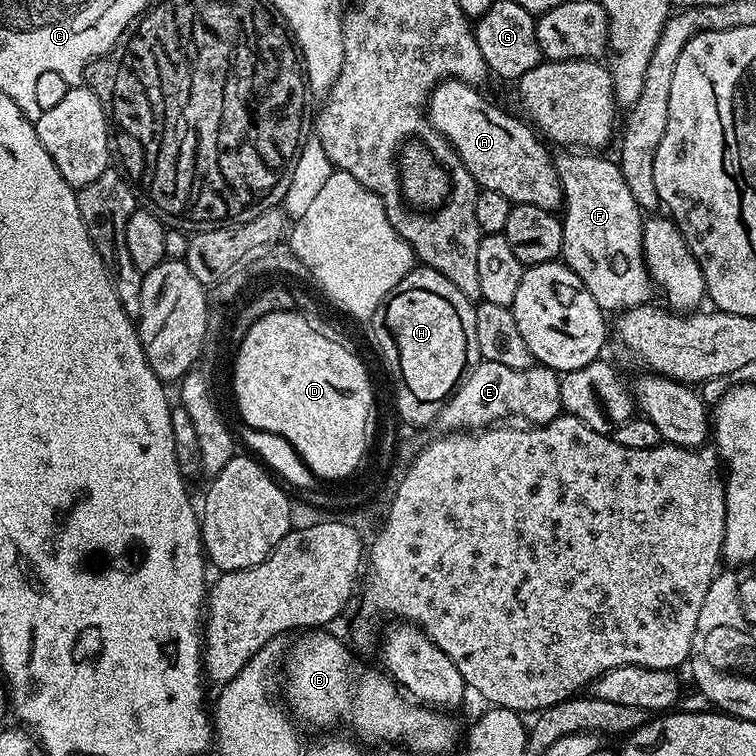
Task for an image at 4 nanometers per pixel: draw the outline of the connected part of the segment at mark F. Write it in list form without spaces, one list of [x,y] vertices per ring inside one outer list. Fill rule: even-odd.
[[[564,150],[561,153],[561,156],[555,157],[555,161],[560,185],[564,187],[564,233],[560,247],[563,264],[578,274],[584,288],[590,291],[591,297],[605,313],[614,314],[649,303],[656,290],[644,264],[645,217],[642,209],[636,205],[634,194],[630,194],[630,186],[626,186],[626,178],[622,178],[619,163],[615,159],[607,160],[604,154],[585,154],[580,150]]]

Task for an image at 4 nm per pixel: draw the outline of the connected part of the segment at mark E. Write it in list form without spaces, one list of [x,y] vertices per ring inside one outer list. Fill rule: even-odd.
[[[481,359],[460,381],[455,392],[444,401],[438,424],[444,430],[479,430],[499,425],[507,416],[517,416],[517,421],[532,426],[549,424],[561,415],[560,376],[553,368],[533,366],[524,370],[512,370],[499,362]]]

